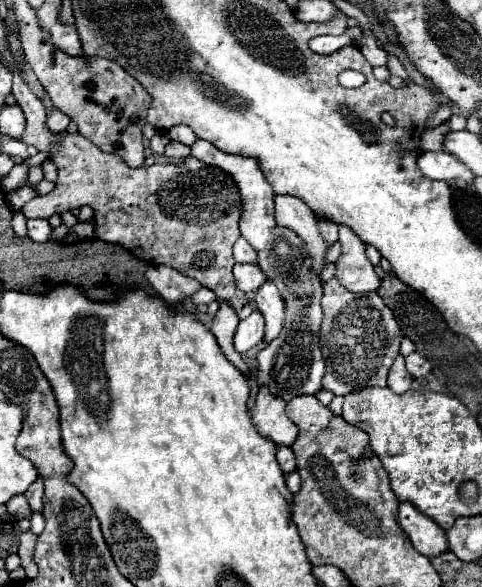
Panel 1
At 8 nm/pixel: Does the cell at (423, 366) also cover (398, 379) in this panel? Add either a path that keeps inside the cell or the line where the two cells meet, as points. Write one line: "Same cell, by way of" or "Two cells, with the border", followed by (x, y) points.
Two cells, with the border (405, 357), (406, 369), (410, 372), (410, 375), (413, 375), (415, 378)

